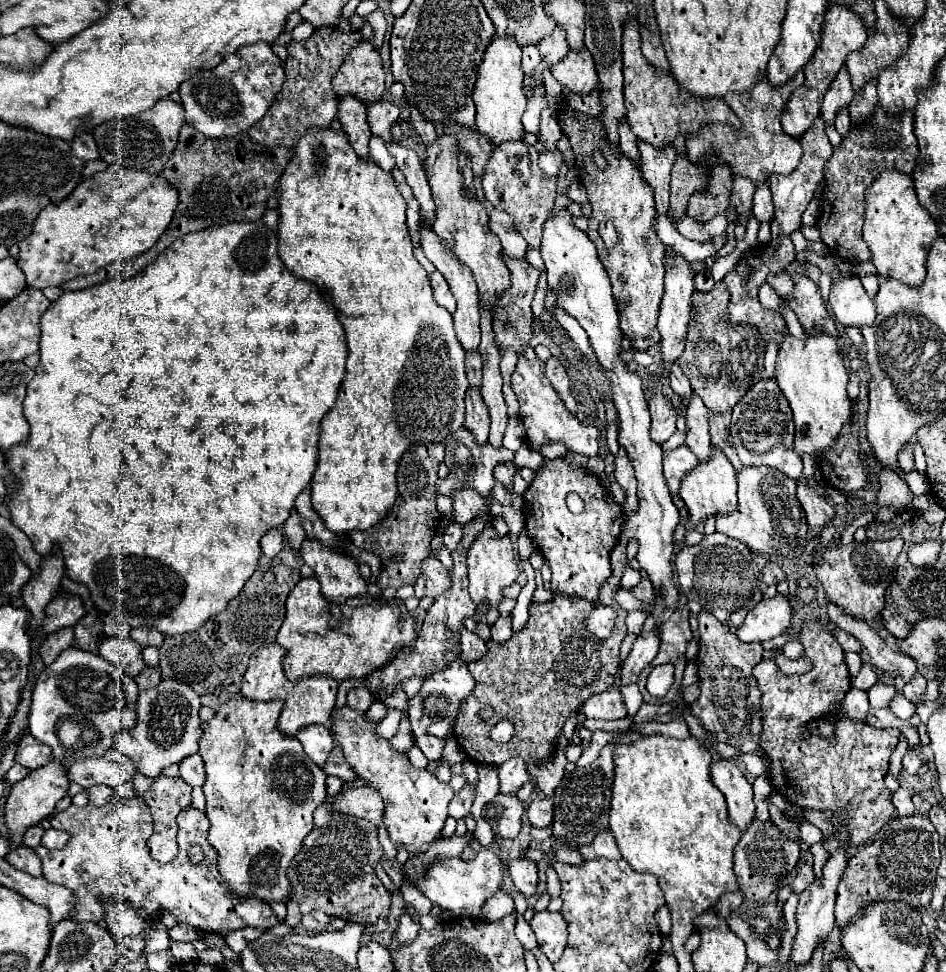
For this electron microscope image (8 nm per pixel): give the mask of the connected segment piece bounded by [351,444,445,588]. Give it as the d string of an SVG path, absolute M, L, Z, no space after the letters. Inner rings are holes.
M413 444L399 458L397 468L397 500L389 514L377 522L369 530L353 530L351 540L357 548L369 550L383 560L383 570L377 576L379 588L401 588L405 584L415 584L421 574L421 562L431 554L431 538L437 532L441 522L441 514L435 506L435 482L437 482L437 466L443 462L445 446L443 444ZM395 554L403 554L401 562L391 562L389 558Z

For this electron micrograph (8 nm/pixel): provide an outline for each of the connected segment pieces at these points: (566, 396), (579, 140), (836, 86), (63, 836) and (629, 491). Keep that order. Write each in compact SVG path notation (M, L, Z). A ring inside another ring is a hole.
M549 358L545 362L545 376L549 378L549 382L555 388L555 392L561 396L565 408L575 414L577 412L577 402L569 392L569 376L567 376L565 368L561 366L561 362L557 358Z
M561 102L557 108L557 120L561 124L561 132L569 138L571 150L575 152L575 166L577 176L581 184L587 190L589 204L593 208L593 216L589 220L587 236L597 246L597 256L601 264L605 266L605 272L613 286L613 296L619 300L621 306L621 332L629 336L635 350L649 350L651 346L661 340L657 332L657 316L659 316L659 302L663 296L663 276L665 276L665 244L659 240L653 218L657 218L655 212L655 200L649 190L649 184L643 180L637 164L633 164L617 146L611 146L605 142L605 128L601 128L601 120L595 116L589 116L585 112L577 112L567 106L567 102ZM595 150L603 150L609 166L605 170L599 170L593 158ZM603 220L611 220L617 228L619 242L613 250L607 250L603 246L603 240L599 238L597 226Z
M843 66L837 72L837 78L833 80L833 84L829 86L829 92L825 94L825 100L823 100L823 106L821 106L821 118L825 120L825 124L833 124L835 122L837 110L841 106L847 106L853 100L853 94L855 94L855 90L851 86L849 72Z
M51 828L51 830L47 830L45 836L43 836L43 846L45 846L45 848L63 848L63 846L67 844L67 840L69 840L69 834L67 834L67 832Z
M619 448L619 454L613 460L613 474L619 482L619 486L623 488L623 492L627 494L627 502L623 504L625 514L633 514L637 512L637 480L635 480L635 472L633 472L633 464L625 452L625 448Z

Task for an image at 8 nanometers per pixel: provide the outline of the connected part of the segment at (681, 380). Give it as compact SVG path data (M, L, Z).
M673 362L671 366L669 366L669 384L671 384L671 388L675 390L675 394L679 394L679 396L691 396L693 394L693 390L691 390L691 386L689 386L689 380L687 380L687 376L681 372L681 368L679 368L679 364L677 362Z

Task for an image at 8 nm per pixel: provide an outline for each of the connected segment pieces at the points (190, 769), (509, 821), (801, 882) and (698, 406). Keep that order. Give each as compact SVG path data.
M193 754L189 758L185 758L181 764L179 764L179 770L181 770L181 776L183 780L189 784L189 786L203 786L205 782L205 768L203 768L203 760L199 754Z
M497 794L489 804L485 804L483 818L491 824L497 836L515 838L521 830L523 810L523 804L515 796Z
M805 864L805 866L801 866L801 870L797 874L797 886L791 886L791 888L793 888L795 894L801 894L813 880L815 880L813 878L813 868L809 864Z
M693 394L687 404L687 446L699 460L707 460L711 452L711 436L707 422L707 406L703 400Z

